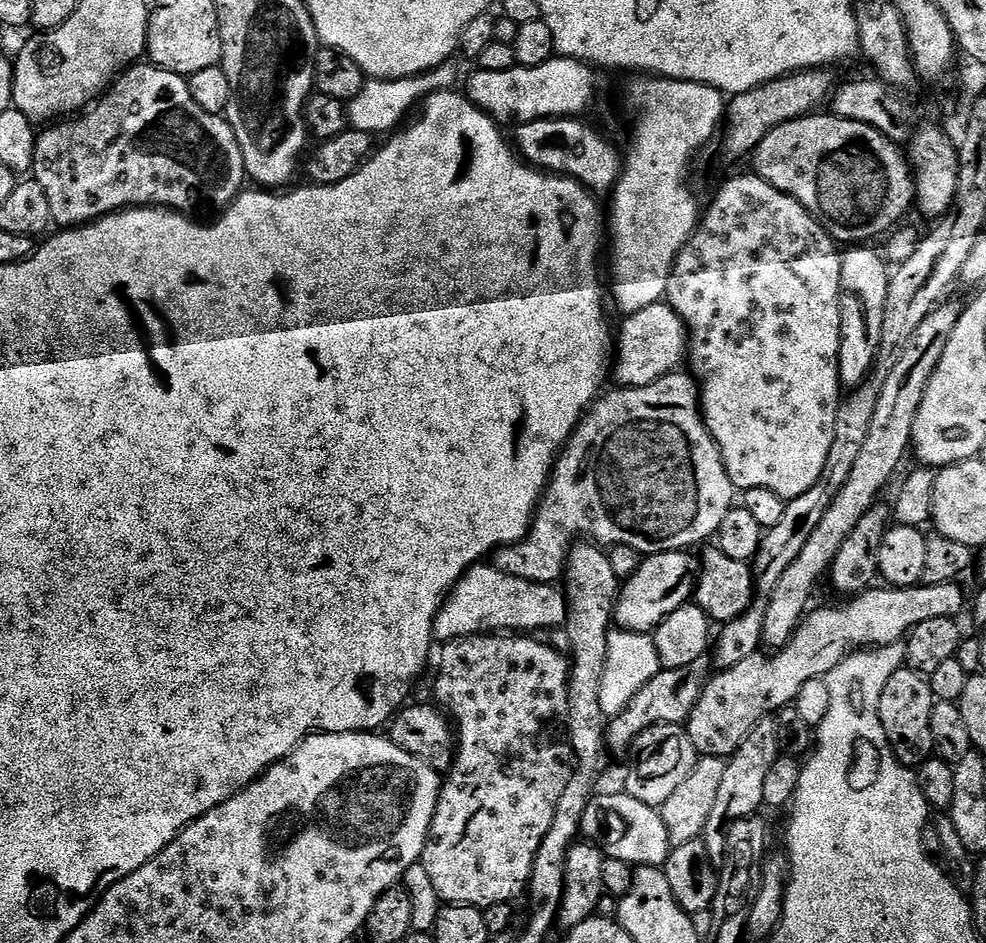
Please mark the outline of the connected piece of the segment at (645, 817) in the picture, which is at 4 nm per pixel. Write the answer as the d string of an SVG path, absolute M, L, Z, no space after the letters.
M619 791L613 796L593 796L586 806L586 814L582 814L581 833L589 841L596 842L604 832L602 851L607 858L618 858L633 866L661 867L674 847L666 834L666 822L662 822L657 809L646 806L646 802L638 802L638 798L629 796L627 791Z

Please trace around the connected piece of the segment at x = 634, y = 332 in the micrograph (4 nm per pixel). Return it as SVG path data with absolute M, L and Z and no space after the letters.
M667 302L646 306L638 314L627 317L618 328L618 339L614 344L614 363L610 372L621 388L650 386L685 363L688 354L688 328L682 318Z

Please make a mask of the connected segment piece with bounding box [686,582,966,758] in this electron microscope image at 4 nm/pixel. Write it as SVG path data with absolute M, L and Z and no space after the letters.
M953 582L950 584L925 584L921 583L919 586L914 588L894 588L891 586L873 586L868 589L867 592L861 592L859 596L851 599L845 608L816 608L813 607L811 611L805 615L804 619L801 620L799 626L796 627L796 633L790 638L790 642L779 650L773 651L772 656L764 656L765 654L757 654L746 658L742 662L738 662L738 666L730 666L723 670L717 671L715 675L711 677L705 683L702 694L698 698L698 702L694 706L694 710L688 716L686 721L686 727L688 730L688 737L690 742L694 742L697 753L701 757L706 756L718 756L721 758L730 758L738 749L742 746L742 742L745 740L753 730L755 730L763 720L769 719L773 714L780 711L782 708L787 708L798 698L798 690L802 690L802 686L806 686L806 682L811 680L818 680L821 678L826 678L829 674L835 670L842 661L847 658L853 652L858 652L861 650L867 650L870 648L883 648L886 644L895 644L897 642L903 641L907 637L908 633L911 632L914 626L918 626L918 622L926 622L926 618L956 618L961 614L960 611L965 611L966 600L964 604L964 592L960 589L961 585L959 583Z

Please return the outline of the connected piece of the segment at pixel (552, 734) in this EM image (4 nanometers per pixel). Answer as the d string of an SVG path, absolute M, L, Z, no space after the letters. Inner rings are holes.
M485 634L482 636L468 636L464 640L449 640L443 645L444 648L440 652L440 673L436 676L436 697L434 697L435 703L439 705L441 709L453 721L456 720L460 723L460 732L458 728L458 743L455 745L454 763L447 773L446 779L443 781L440 789L440 797L438 798L438 806L436 807L436 813L432 819L432 825L428 831L428 841L424 847L424 855L422 862L426 866L426 874L430 874L430 882L434 882L434 890L438 890L441 901L445 905L449 904L465 904L471 908L486 909L495 904L512 904L515 901L515 896L523 897L525 895L528 879L532 876L532 867L534 866L534 858L538 854L538 850L542 846L542 838L546 838L546 830L550 830L550 822L554 822L554 810L558 810L558 802L562 798L562 794L566 791L566 786L570 782L572 777L572 769L574 767L574 757L572 754L572 741L568 739L568 729L566 727L568 723L568 677L570 675L570 660L567 655L564 656L556 648L551 648L548 644L543 644L542 641L536 640L540 638L533 638L528 634Z

